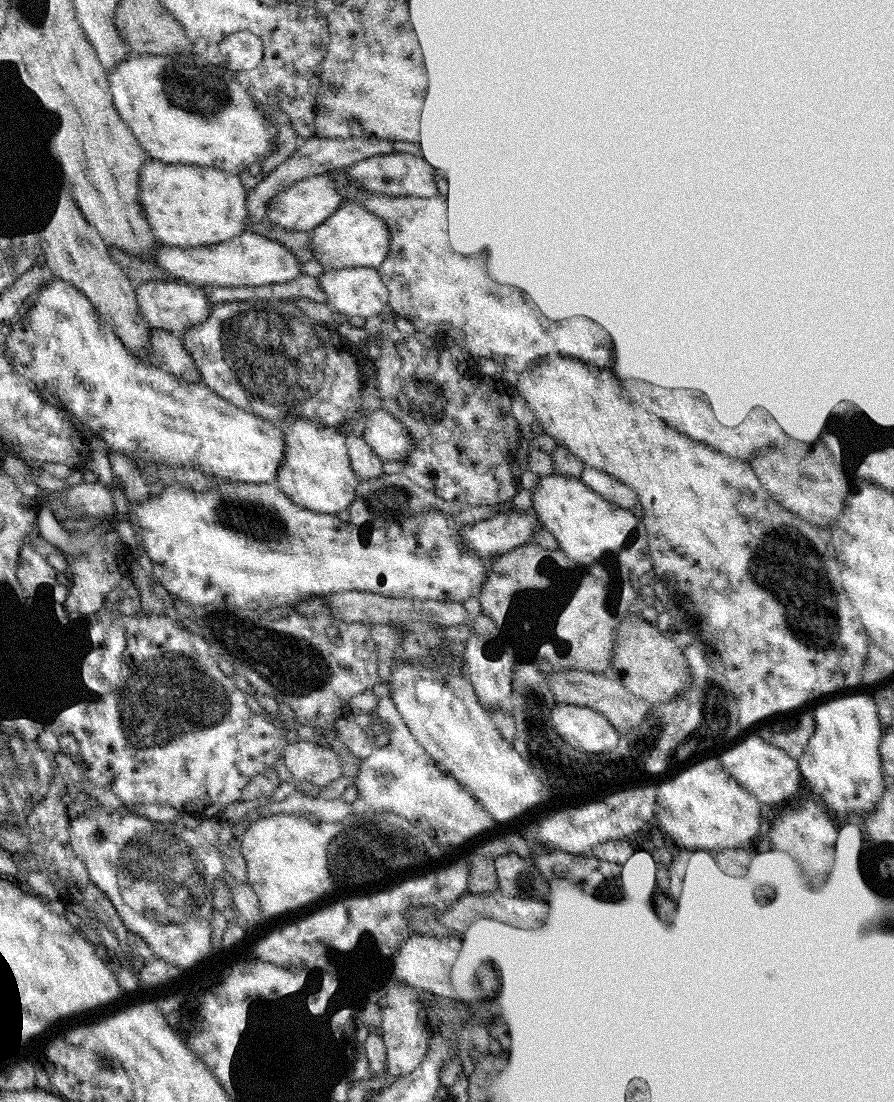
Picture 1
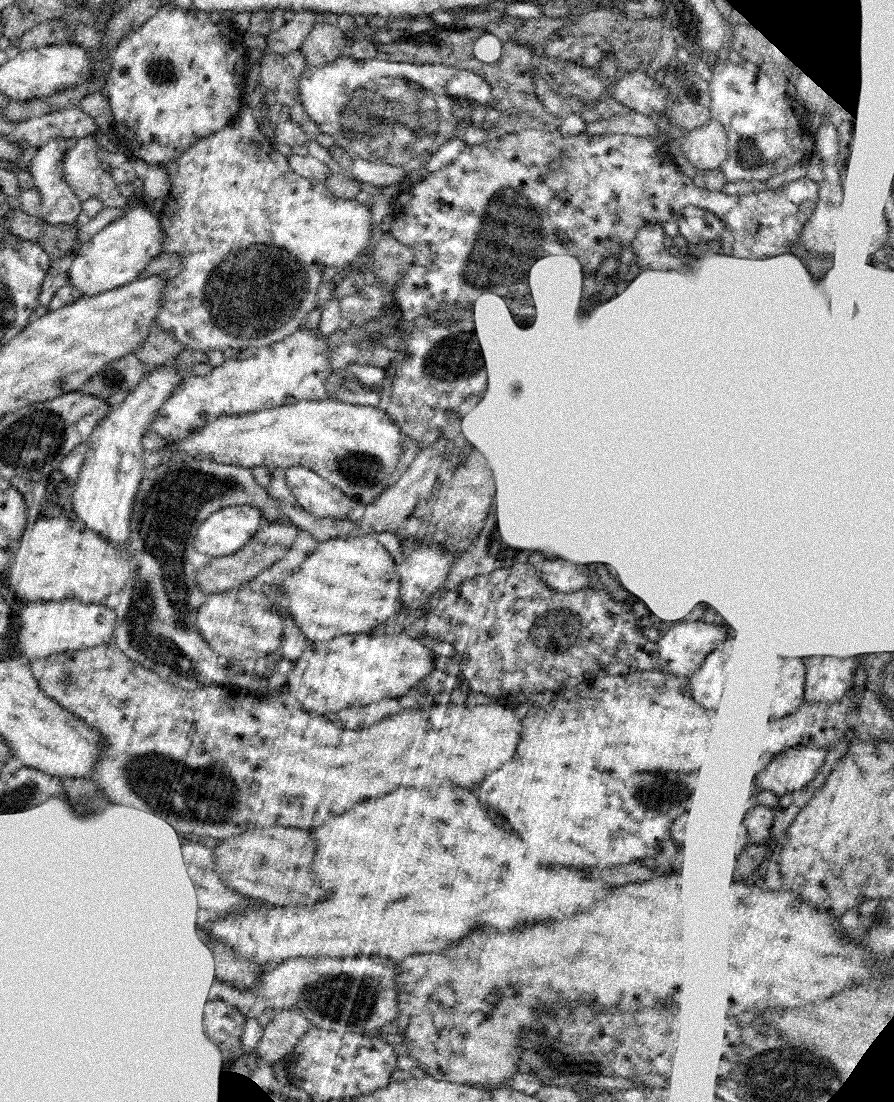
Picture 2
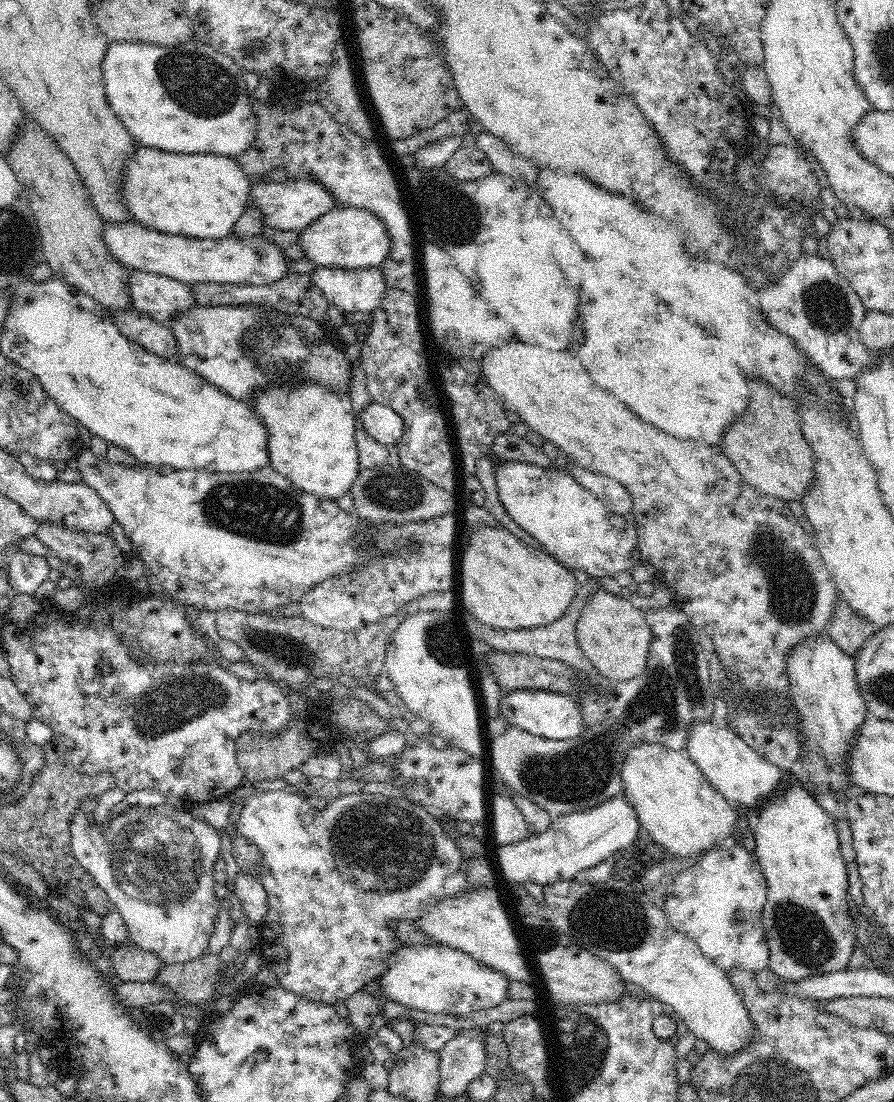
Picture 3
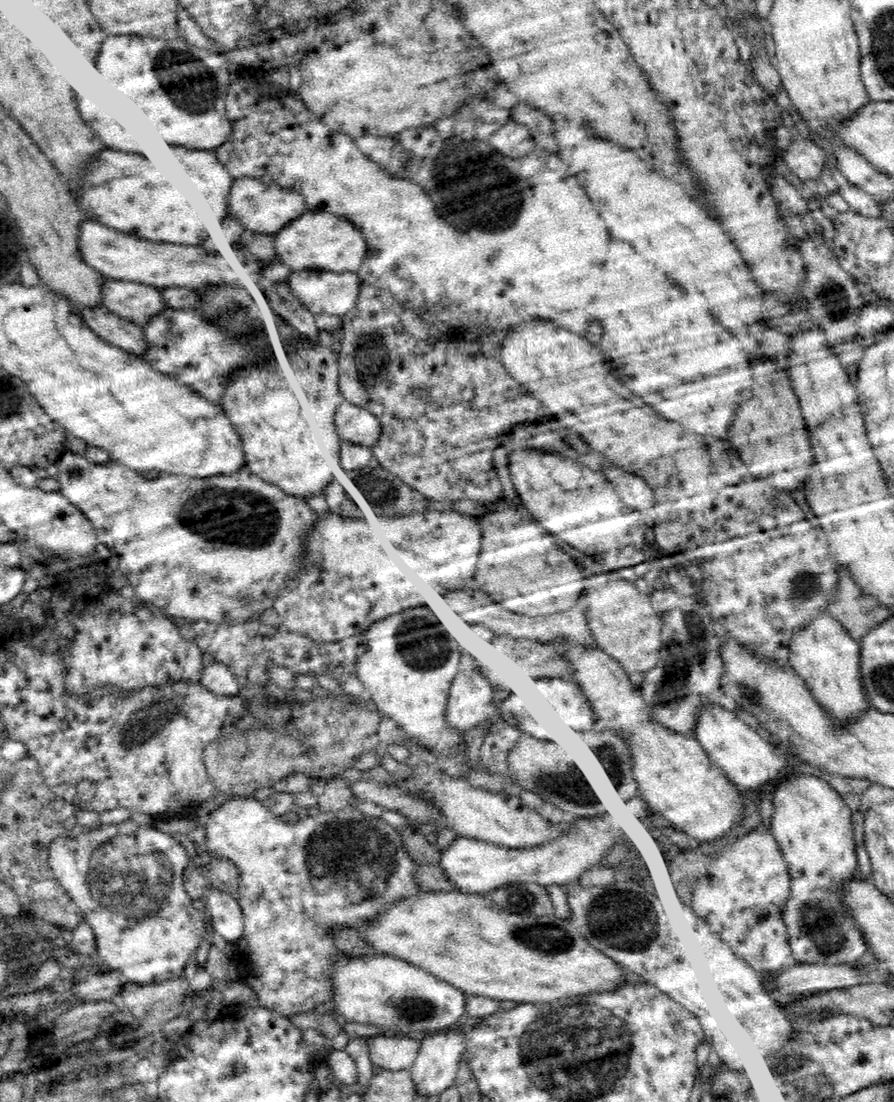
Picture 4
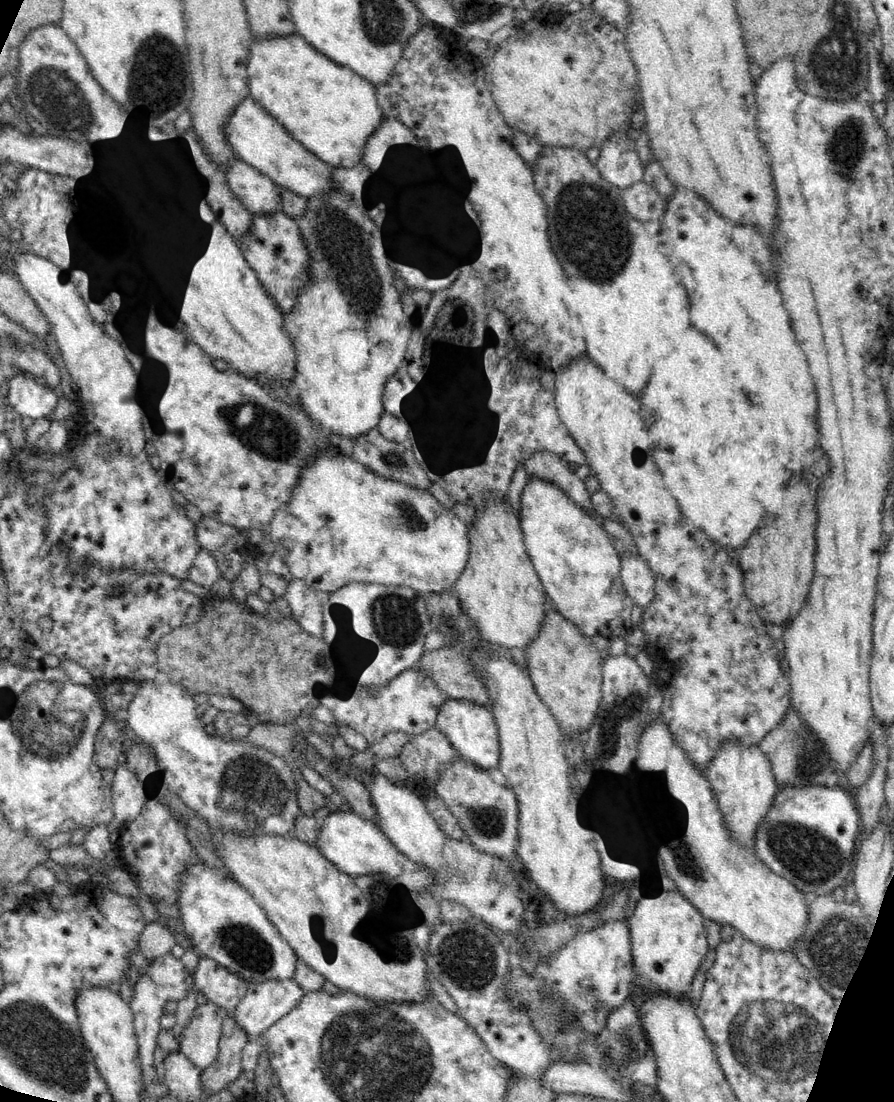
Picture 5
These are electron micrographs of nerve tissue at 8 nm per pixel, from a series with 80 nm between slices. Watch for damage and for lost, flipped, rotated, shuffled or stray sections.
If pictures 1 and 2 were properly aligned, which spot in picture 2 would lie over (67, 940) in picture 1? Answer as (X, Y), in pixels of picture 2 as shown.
(409, 11)

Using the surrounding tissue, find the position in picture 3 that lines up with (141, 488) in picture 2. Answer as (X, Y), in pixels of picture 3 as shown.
(578, 805)

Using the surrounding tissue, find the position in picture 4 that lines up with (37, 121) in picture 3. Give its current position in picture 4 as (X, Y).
(19, 130)

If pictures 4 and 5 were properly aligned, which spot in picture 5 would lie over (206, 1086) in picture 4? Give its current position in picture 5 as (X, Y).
(42, 942)

